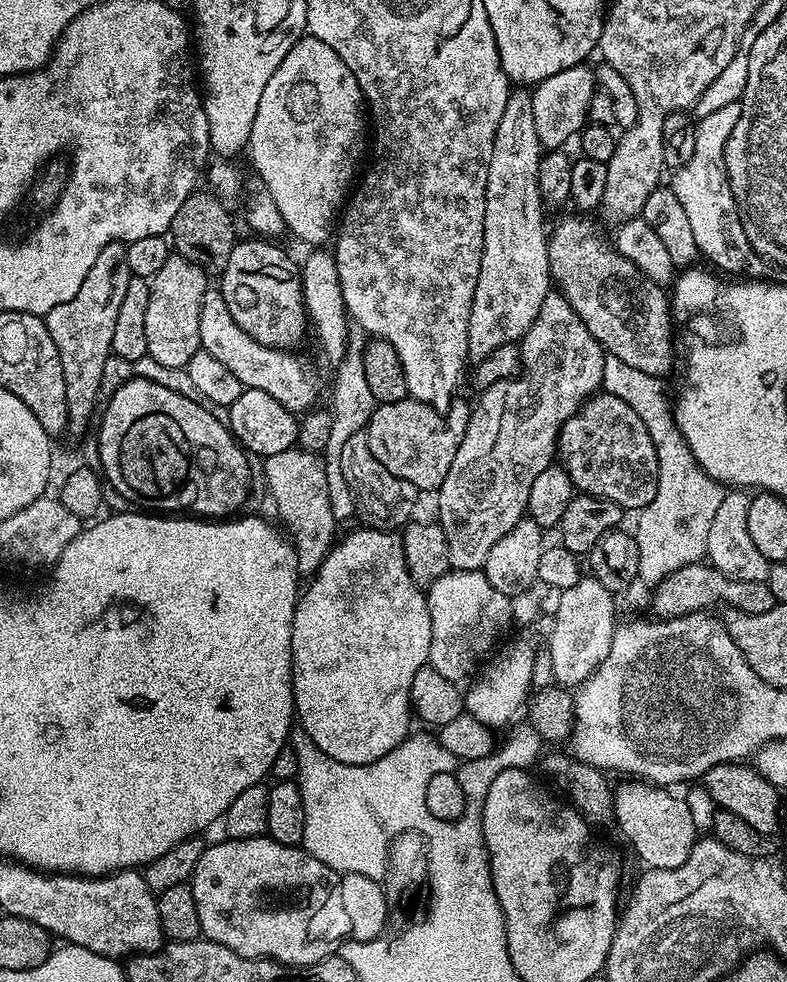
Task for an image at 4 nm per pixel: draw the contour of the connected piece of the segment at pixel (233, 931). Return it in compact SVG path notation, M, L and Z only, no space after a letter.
M267 834L246 838L245 840L224 838L221 841L221 844L209 843L205 847L204 853L201 854L196 870L190 879L192 889L194 890L194 903L198 906L198 922L200 923L203 939L218 942L222 946L234 950L234 954L245 956L251 960L267 958L276 961L278 964L289 966L317 964L320 960L325 960L327 956L333 955L339 949L342 941L349 935L351 928L350 919L342 906L337 873L327 868L322 862L318 862L318 858L314 858L309 852L304 851L303 847L295 844L280 844Z

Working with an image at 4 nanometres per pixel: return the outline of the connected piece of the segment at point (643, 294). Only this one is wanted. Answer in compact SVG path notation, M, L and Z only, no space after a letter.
M575 214L576 216L564 216L556 225L551 225L550 235L548 238L548 270L553 281L560 283L558 288L559 295L566 298L566 302L574 310L574 314L578 314L578 318L582 318L582 322L586 326L586 330L590 330L590 334L600 343L600 347L605 353L619 361L626 362L629 366L634 366L643 373L657 376L667 377L667 372L672 368L672 328L674 329L674 321L672 319L672 306L670 296L661 285L650 282L650 278L646 278L646 274L642 274L642 270L638 270L638 266L634 266L634 262L630 262L630 258L622 258L622 254L611 243L608 244L600 237L600 228L594 221L588 220L587 215Z

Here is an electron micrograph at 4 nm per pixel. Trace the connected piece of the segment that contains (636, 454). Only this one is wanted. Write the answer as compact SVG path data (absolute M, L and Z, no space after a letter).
M601 390L589 396L560 427L556 451L577 493L606 498L625 510L641 510L658 490L658 455L650 433L634 410L614 394Z

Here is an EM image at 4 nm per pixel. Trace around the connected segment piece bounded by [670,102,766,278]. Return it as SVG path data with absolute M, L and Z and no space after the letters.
M730 102L730 106L721 106L716 113L706 114L696 120L694 158L690 158L686 166L675 169L673 176L676 177L670 181L670 187L674 194L678 194L678 202L682 202L686 209L686 218L690 221L690 231L694 234L699 255L705 256L709 265L717 264L712 266L721 273L736 278L760 278L765 275L766 261L752 249L750 238L746 238L726 170L726 142L730 134L734 134L734 126L738 126L738 114L742 114L740 102Z

